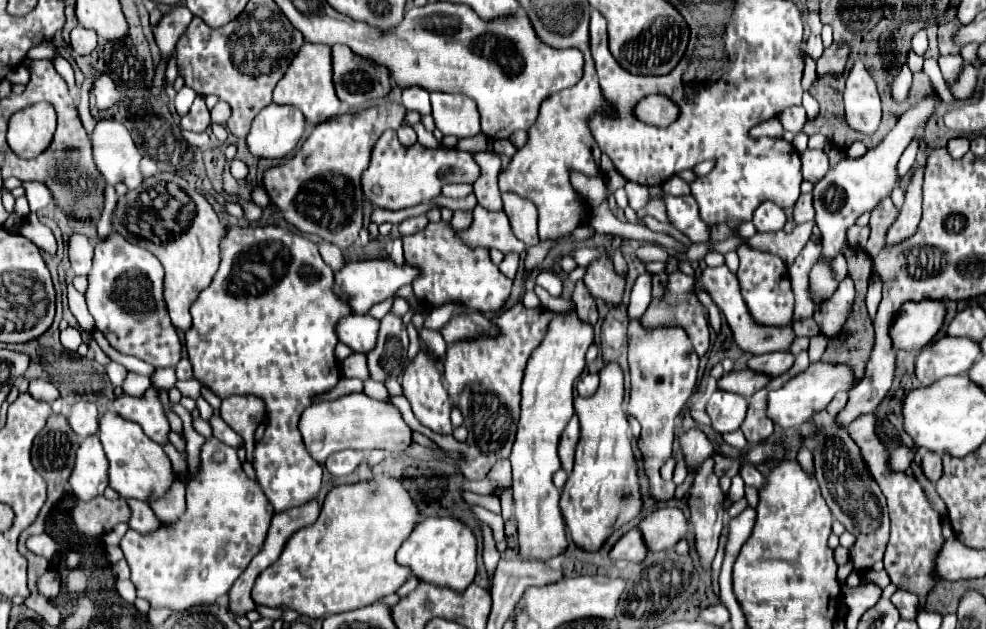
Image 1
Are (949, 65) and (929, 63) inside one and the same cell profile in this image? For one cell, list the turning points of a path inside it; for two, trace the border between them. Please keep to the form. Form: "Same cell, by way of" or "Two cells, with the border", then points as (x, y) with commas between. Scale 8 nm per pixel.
Two cells, with the border (938, 60), (940, 70), (942, 71), (942, 76), (944, 77), (945, 82), (948, 84)

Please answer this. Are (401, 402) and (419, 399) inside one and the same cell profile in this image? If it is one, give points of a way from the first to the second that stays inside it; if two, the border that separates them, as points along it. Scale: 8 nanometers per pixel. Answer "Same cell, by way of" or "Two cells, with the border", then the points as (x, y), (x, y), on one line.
Two cells, with the border (404, 395), (408, 399), (410, 406), (412, 406), (414, 416), (424, 426), (430, 428), (436, 434), (452, 434)

